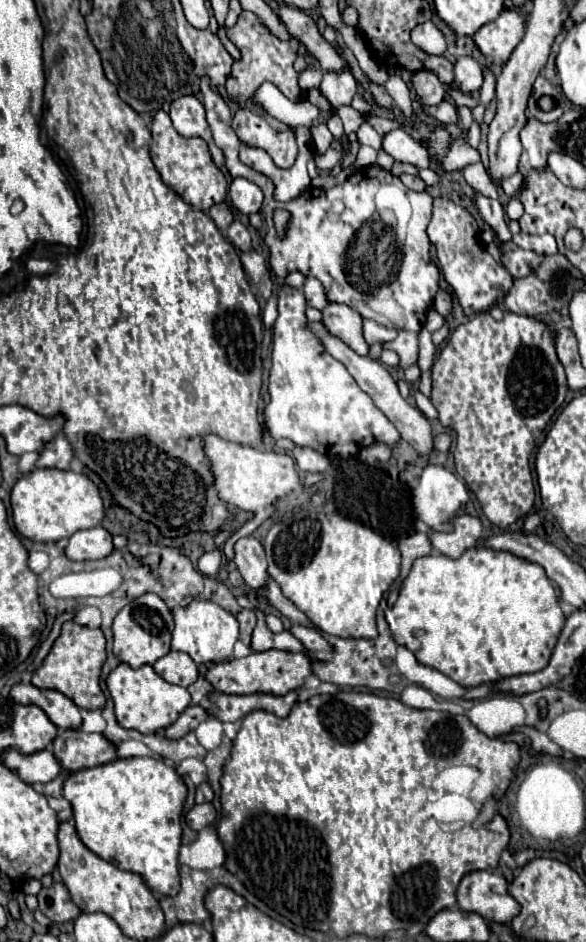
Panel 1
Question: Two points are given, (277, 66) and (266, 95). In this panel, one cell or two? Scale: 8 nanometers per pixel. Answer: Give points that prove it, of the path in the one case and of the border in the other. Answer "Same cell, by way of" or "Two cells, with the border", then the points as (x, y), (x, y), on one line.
Two cells, with the border (268, 118), (266, 110), (261, 105), (253, 102), (258, 87), (265, 82), (272, 82), (294, 103), (303, 100), (305, 97)

